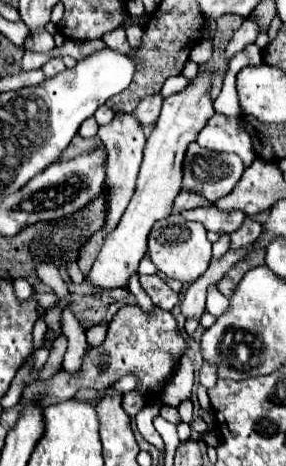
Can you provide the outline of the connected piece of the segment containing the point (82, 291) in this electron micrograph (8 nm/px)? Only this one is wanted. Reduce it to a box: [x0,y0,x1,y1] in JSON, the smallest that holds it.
[67,74,215,296]

